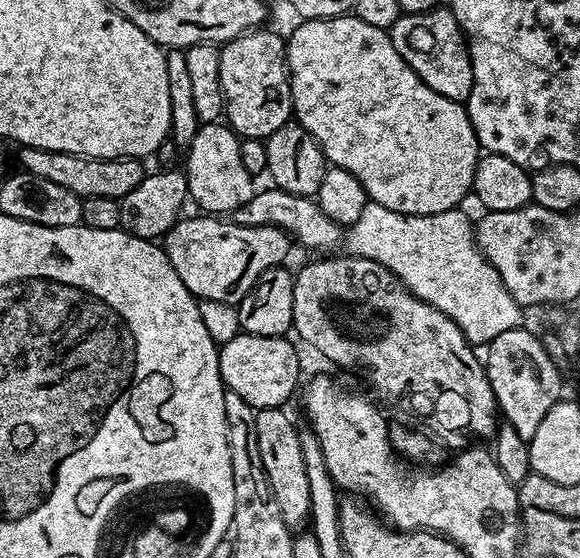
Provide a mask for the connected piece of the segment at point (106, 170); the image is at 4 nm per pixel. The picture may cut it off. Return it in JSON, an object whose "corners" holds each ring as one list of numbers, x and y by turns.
{"corners":[[24,148,19,151,20,162,25,171,34,176,42,176,42,180,51,180,54,184,62,184,62,188,70,188,81,200,90,196,110,196,119,199,126,192,134,192,146,173,145,163,138,158,85,158,83,154,67,154,53,150,34,150]]}

